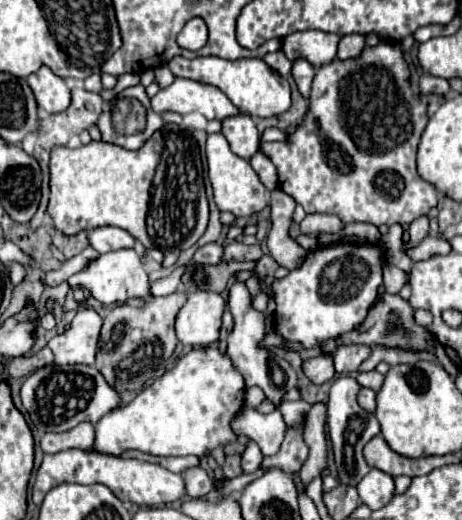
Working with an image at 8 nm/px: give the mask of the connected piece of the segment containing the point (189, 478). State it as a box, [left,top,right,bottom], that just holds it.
[184,465,212,499]

